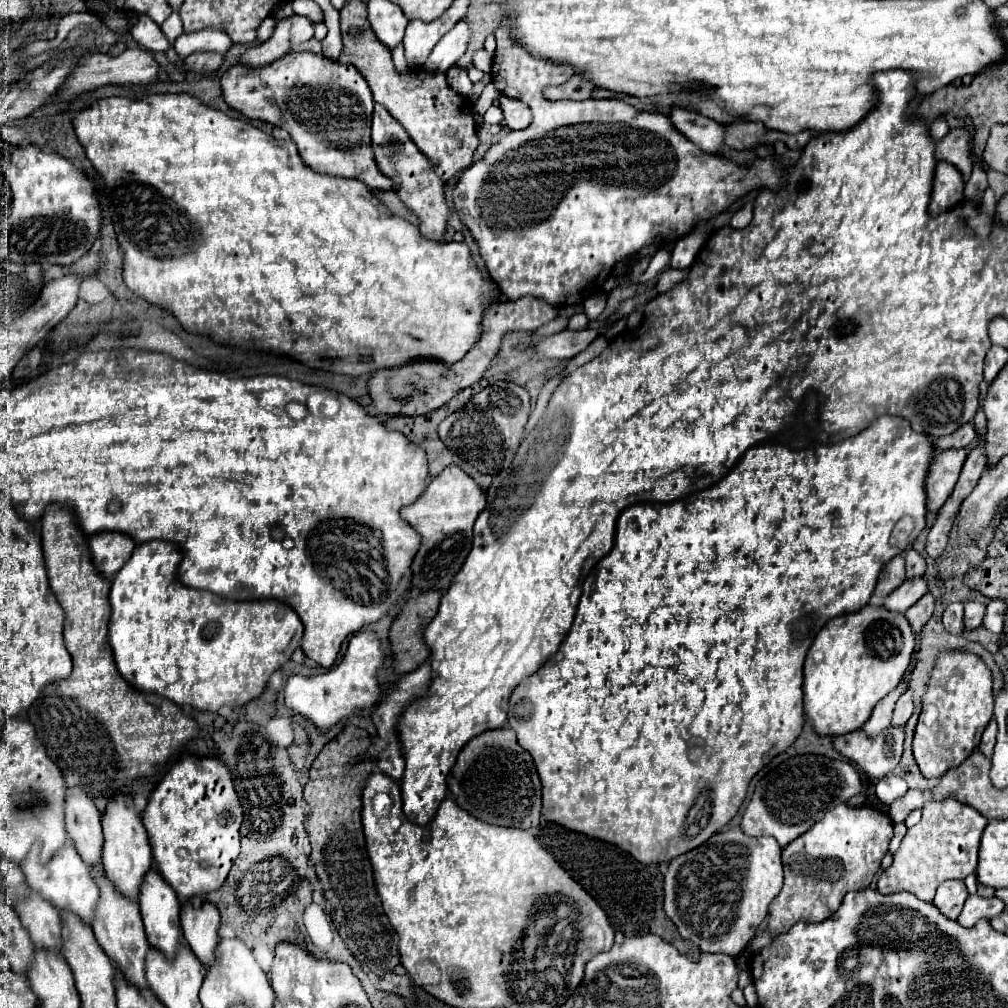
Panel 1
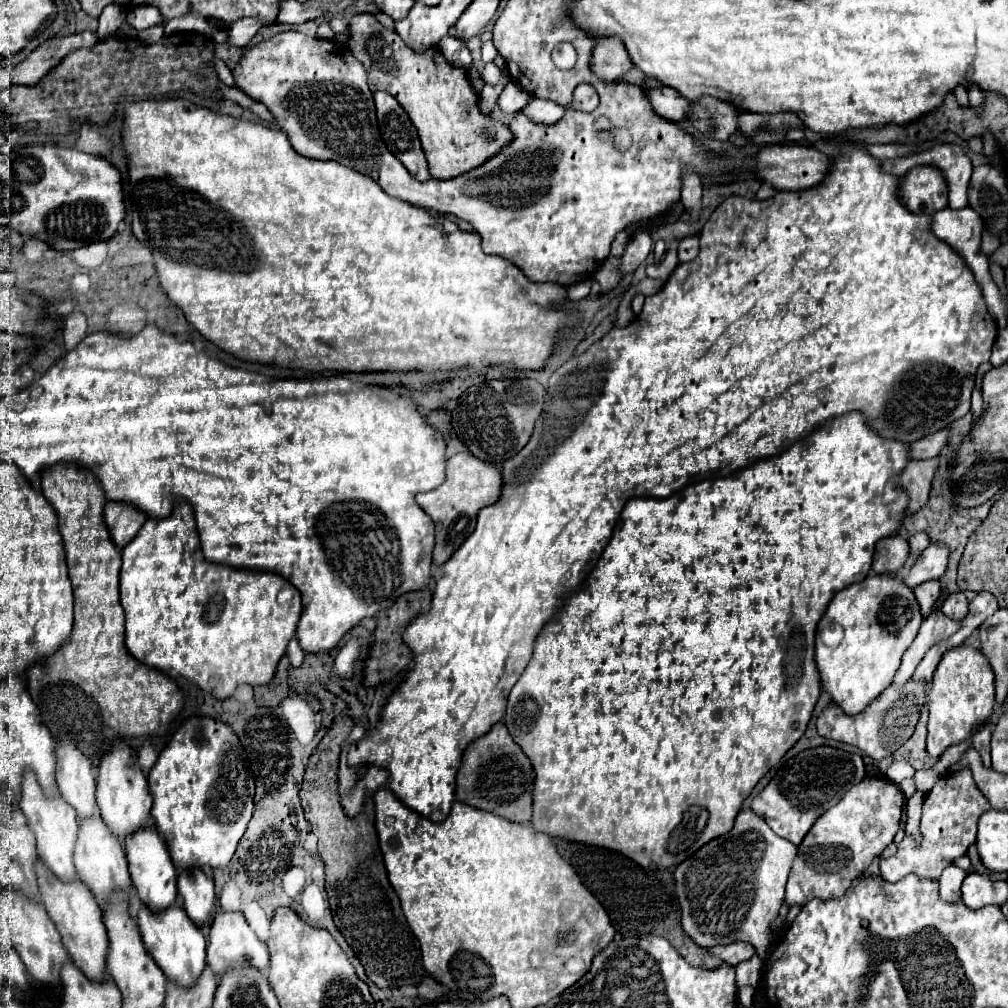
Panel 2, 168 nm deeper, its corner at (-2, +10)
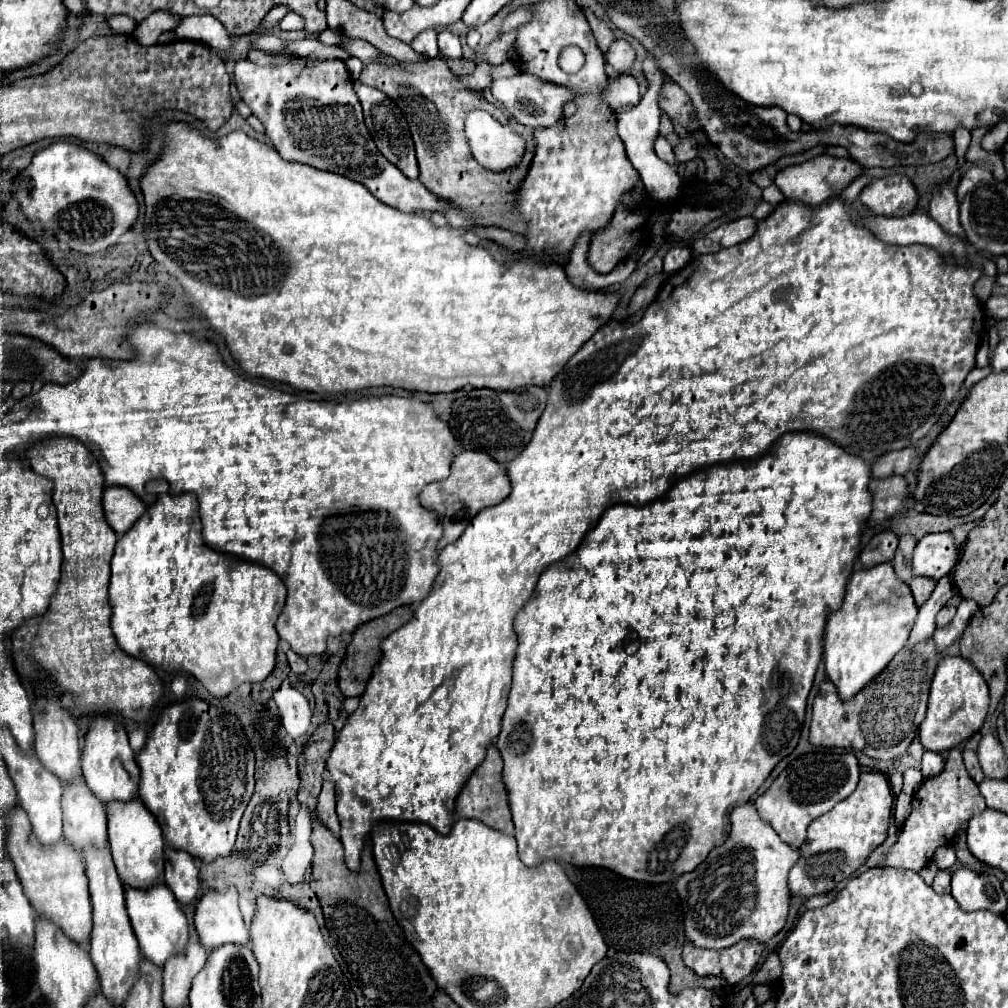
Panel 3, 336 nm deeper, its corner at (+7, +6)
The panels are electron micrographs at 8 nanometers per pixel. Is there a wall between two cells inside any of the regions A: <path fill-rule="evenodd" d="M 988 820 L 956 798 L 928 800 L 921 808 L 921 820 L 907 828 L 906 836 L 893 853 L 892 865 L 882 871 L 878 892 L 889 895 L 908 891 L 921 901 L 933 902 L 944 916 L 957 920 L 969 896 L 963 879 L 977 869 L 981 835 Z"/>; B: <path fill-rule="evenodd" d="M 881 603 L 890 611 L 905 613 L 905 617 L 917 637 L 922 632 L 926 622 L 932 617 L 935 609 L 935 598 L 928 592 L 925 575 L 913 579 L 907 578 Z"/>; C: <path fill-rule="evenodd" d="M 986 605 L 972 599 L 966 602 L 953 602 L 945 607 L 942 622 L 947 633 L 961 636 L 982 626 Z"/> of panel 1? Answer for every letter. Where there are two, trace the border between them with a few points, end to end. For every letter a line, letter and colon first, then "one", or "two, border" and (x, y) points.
A: two, border (962, 880), (944, 880), (935, 889), (933, 901)
B: two, border (928, 592), (922, 595), (905, 612)
C: two, border (963, 602), (962, 617), (963, 631)

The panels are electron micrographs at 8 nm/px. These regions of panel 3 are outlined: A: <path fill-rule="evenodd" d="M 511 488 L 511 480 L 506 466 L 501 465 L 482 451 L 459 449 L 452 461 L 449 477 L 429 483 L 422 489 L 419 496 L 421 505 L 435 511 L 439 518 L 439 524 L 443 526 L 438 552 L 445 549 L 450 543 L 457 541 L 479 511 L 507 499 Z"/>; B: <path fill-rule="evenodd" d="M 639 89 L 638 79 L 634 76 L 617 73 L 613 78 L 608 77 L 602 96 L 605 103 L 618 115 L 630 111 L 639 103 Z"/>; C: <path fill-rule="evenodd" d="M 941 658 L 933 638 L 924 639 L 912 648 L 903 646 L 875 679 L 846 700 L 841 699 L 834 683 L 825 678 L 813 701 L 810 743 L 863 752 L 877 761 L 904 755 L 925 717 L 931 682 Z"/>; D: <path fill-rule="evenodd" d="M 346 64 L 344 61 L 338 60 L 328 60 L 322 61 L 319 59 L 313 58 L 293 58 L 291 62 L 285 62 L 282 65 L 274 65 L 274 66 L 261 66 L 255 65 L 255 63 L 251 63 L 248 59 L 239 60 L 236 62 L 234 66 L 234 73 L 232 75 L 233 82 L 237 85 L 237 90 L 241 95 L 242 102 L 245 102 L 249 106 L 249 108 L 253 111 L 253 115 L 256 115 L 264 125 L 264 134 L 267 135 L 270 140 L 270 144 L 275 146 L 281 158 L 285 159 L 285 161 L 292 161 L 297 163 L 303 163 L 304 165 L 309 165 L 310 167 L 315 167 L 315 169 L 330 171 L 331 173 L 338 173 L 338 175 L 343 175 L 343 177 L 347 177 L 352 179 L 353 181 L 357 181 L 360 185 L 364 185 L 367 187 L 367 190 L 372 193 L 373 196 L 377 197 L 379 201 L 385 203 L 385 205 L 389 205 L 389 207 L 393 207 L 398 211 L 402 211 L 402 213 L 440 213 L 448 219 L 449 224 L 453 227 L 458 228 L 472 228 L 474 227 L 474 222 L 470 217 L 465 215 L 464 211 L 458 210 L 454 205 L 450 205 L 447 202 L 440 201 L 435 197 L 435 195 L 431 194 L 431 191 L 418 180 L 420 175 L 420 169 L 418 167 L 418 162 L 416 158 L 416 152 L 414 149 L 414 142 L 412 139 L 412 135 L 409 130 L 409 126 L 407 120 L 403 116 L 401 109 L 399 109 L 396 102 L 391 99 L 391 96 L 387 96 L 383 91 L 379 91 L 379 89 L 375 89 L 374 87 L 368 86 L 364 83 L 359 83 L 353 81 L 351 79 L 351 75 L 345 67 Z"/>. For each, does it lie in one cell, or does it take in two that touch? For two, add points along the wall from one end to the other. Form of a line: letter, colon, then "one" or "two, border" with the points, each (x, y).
A: one
B: one
C: one
D: two, border (355, 81), (354, 91), (360, 102), (366, 129), (374, 144), (407, 177), (417, 180)

